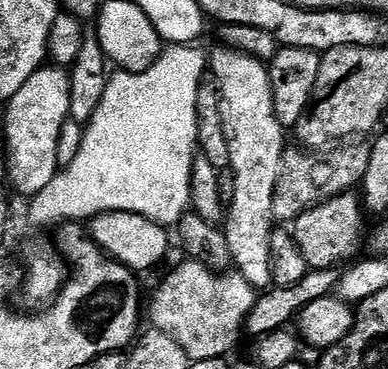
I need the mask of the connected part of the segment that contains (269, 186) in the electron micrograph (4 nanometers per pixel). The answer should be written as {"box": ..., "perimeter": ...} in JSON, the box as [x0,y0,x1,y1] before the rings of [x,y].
{"box":[208,46,288,290],"perimeter":[[[218,46],[214,53],[209,53],[208,64],[222,93],[226,137],[230,143],[228,168],[236,178],[236,194],[224,221],[228,250],[232,250],[237,275],[245,278],[255,290],[266,290],[274,284],[272,234],[276,221],[272,198],[276,194],[276,178],[280,178],[282,156],[288,147],[287,133],[276,116],[270,70],[263,61],[239,48]]]}

